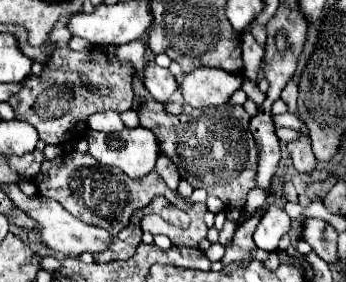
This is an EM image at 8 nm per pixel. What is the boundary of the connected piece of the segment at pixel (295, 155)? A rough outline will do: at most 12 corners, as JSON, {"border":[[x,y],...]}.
{"border":[[310,141],[288,143],[298,173],[312,173],[316,157]]}

